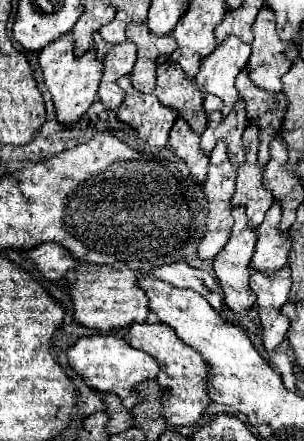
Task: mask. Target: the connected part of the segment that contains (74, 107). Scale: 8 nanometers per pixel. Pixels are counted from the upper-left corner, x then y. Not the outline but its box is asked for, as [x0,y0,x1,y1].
[38,34,102,126]

